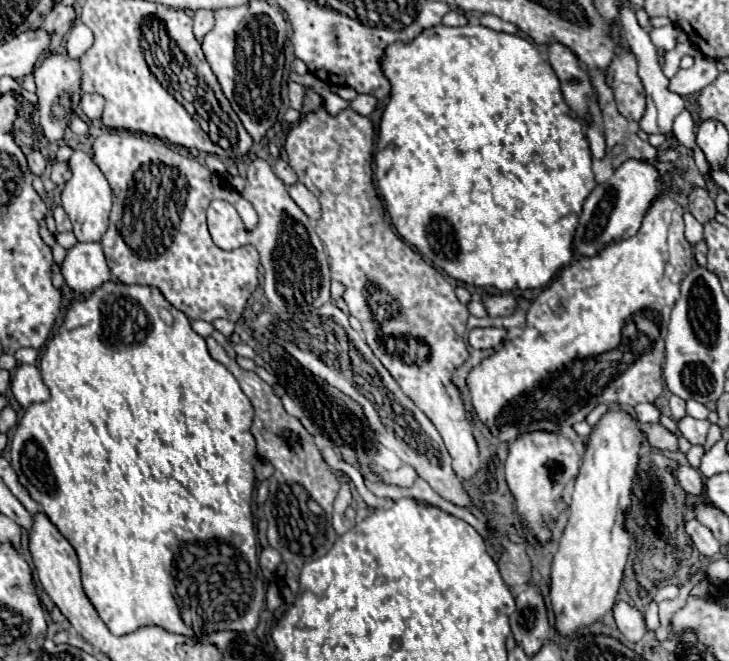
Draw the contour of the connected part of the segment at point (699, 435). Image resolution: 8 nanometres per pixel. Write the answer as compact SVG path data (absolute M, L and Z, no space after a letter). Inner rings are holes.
M686 416L680 420L678 424L682 436L690 442L690 444L704 444L706 442L706 436L708 436L708 430L710 430L710 422L708 420L696 420L692 416Z

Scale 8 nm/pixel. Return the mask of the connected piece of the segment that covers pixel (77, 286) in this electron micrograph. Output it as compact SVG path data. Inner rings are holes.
M78 242L66 250L62 276L76 292L92 292L112 278L100 242Z

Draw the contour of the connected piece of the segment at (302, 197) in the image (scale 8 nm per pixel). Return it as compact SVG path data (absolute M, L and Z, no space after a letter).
M292 184L292 186L288 186L288 194L306 212L306 216L310 220L316 220L316 216L320 216L320 204L318 204L316 196L304 184Z

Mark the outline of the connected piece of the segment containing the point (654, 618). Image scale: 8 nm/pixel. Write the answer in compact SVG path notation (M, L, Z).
M650 602L648 610L644 614L644 620L648 630L656 630L660 626L660 622L658 622L658 604L656 602Z

